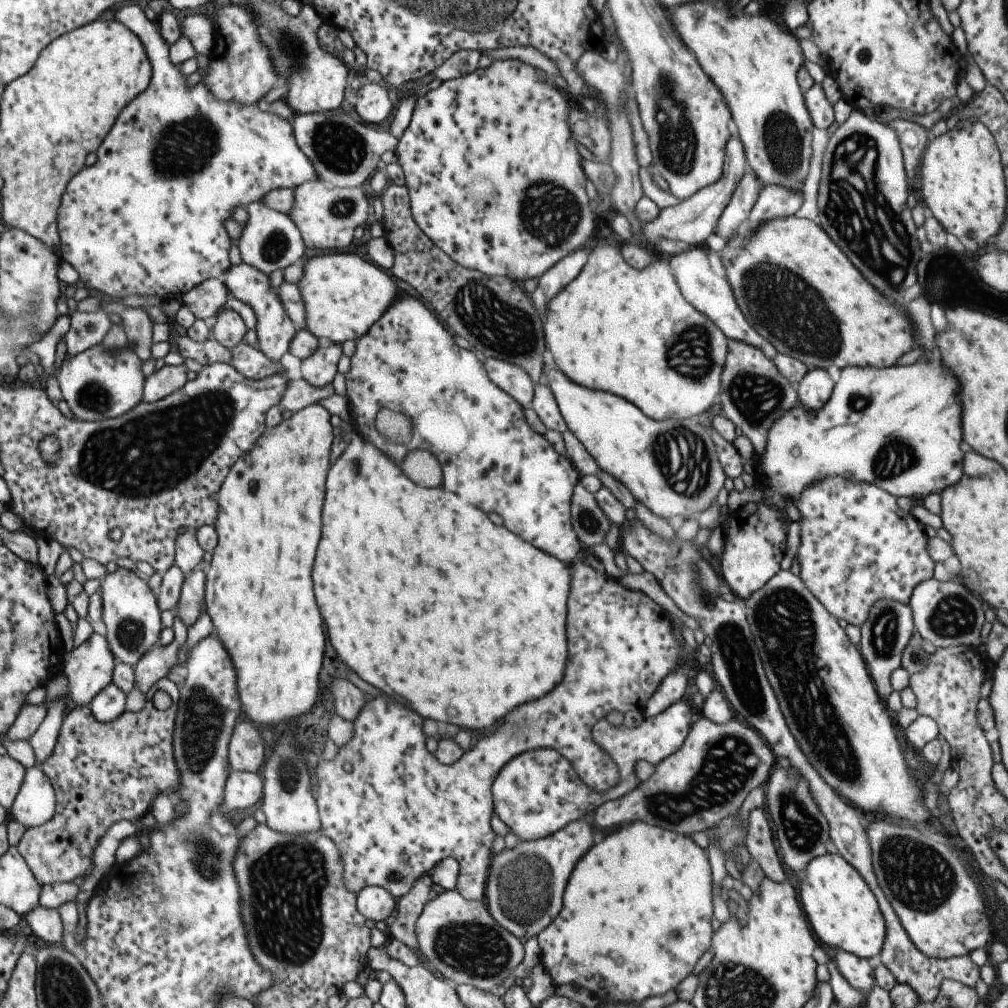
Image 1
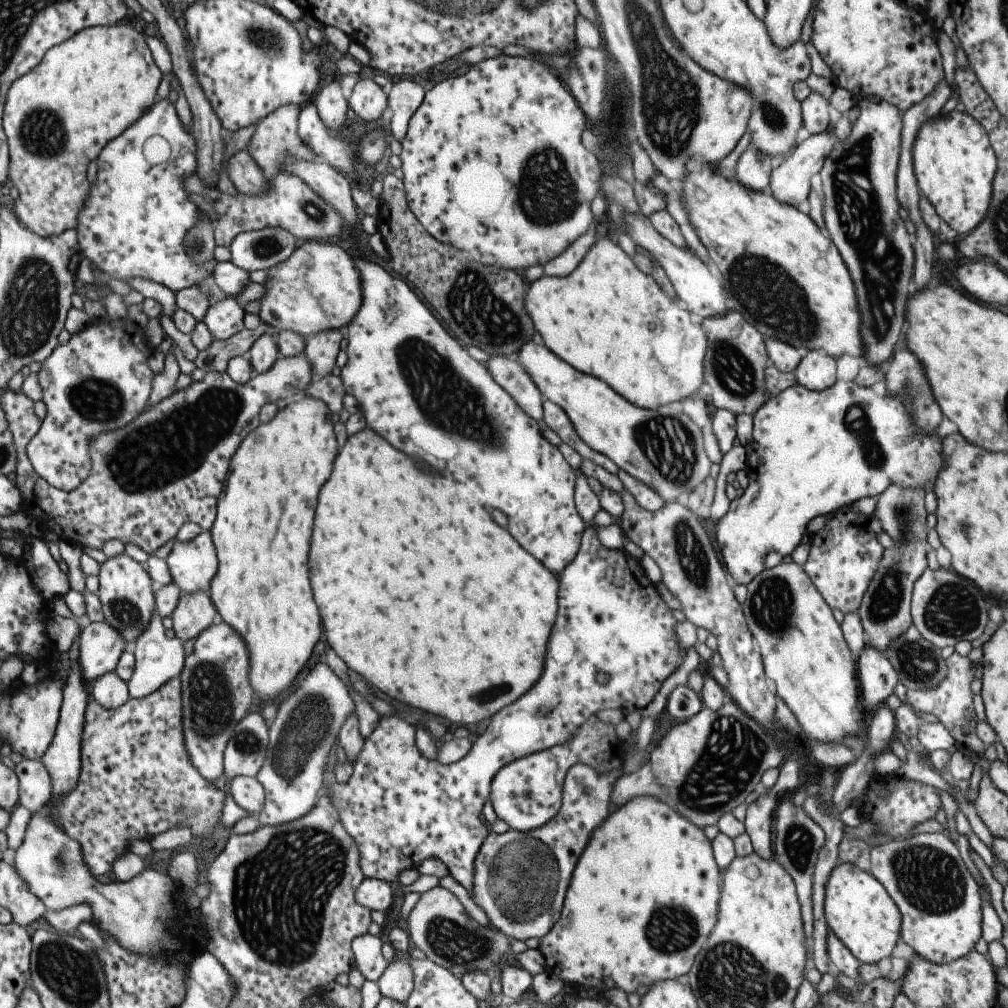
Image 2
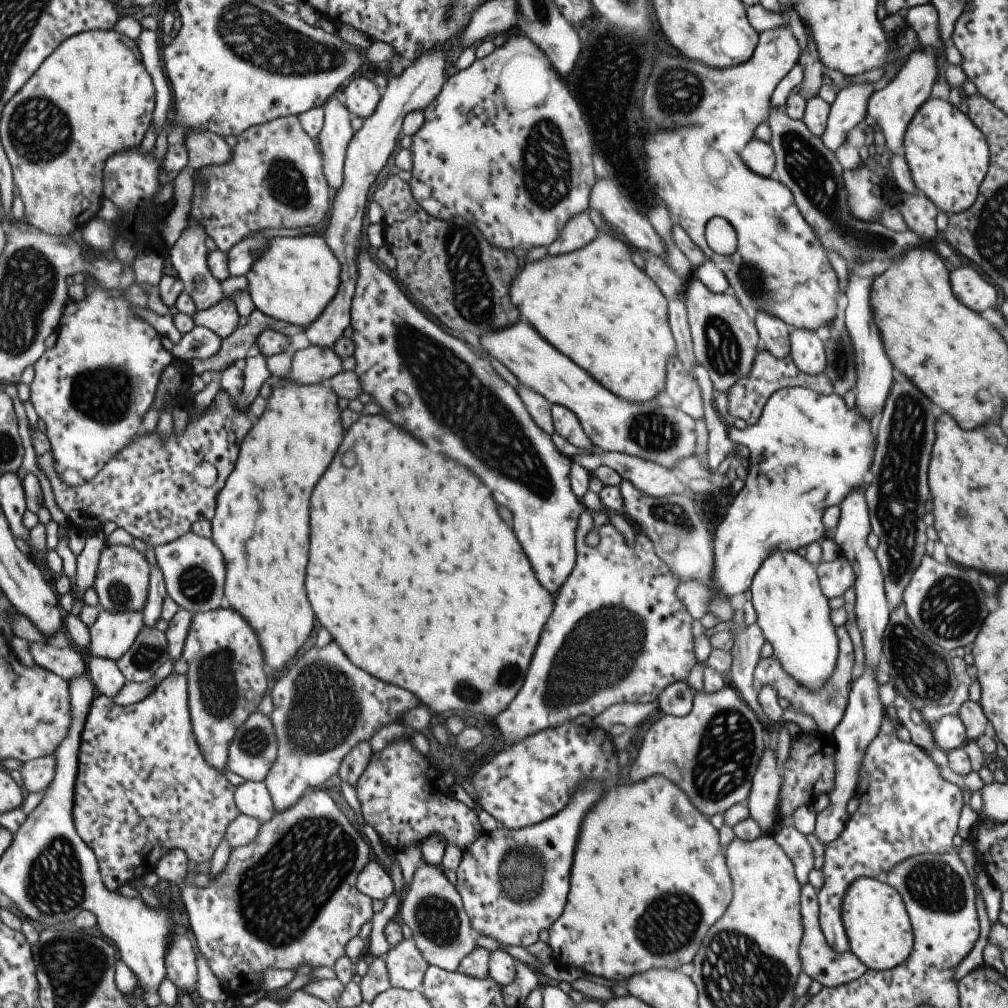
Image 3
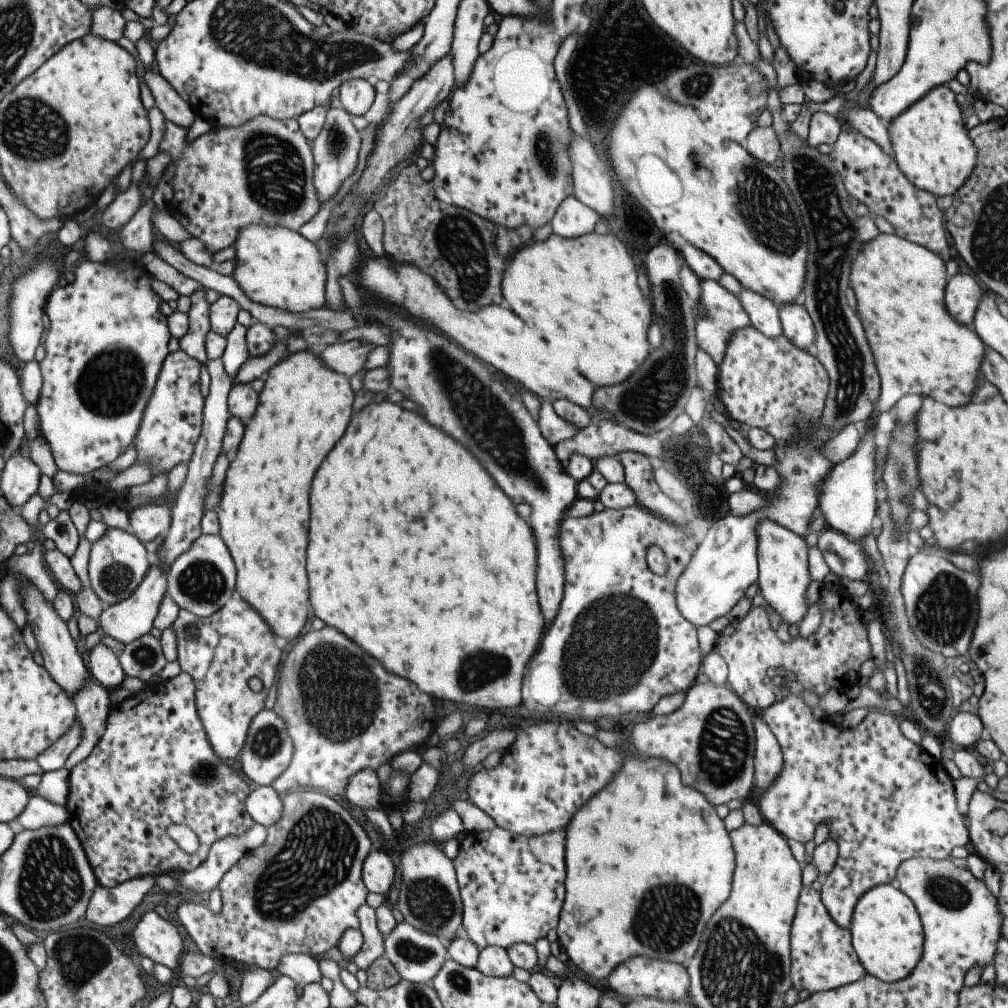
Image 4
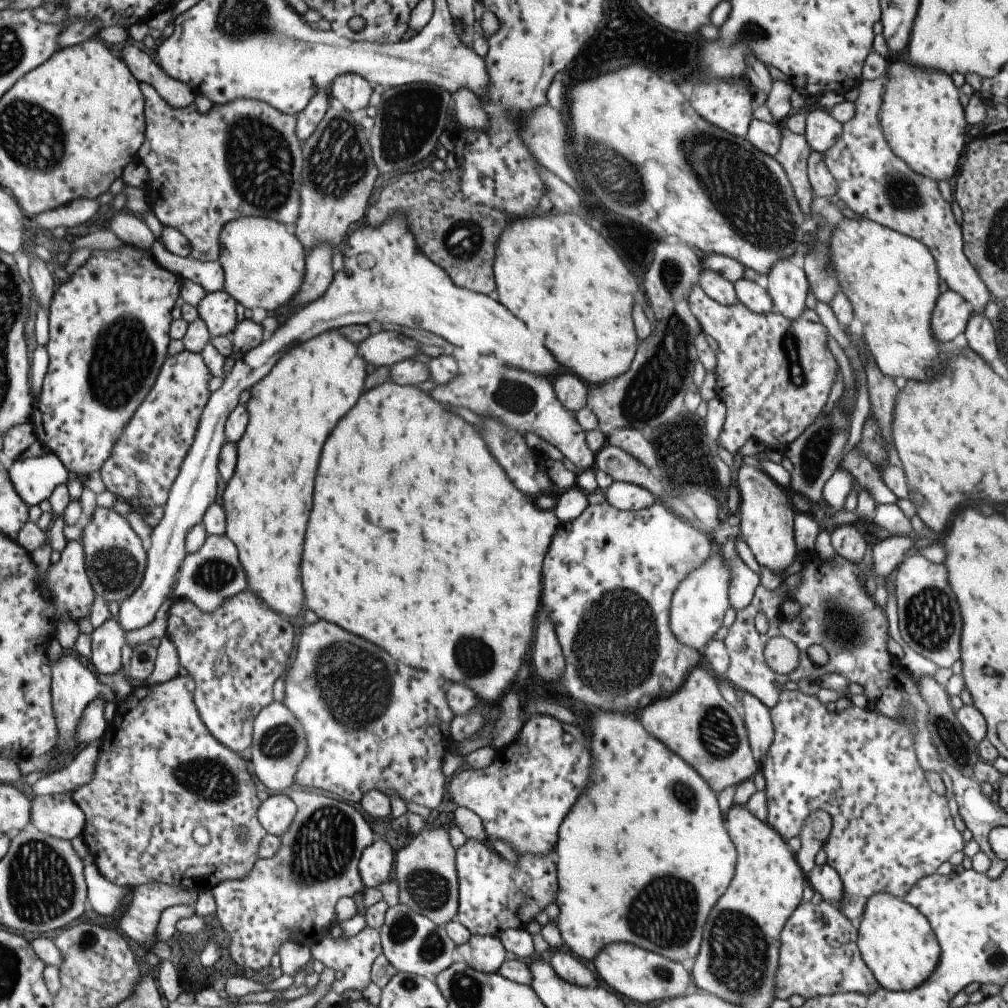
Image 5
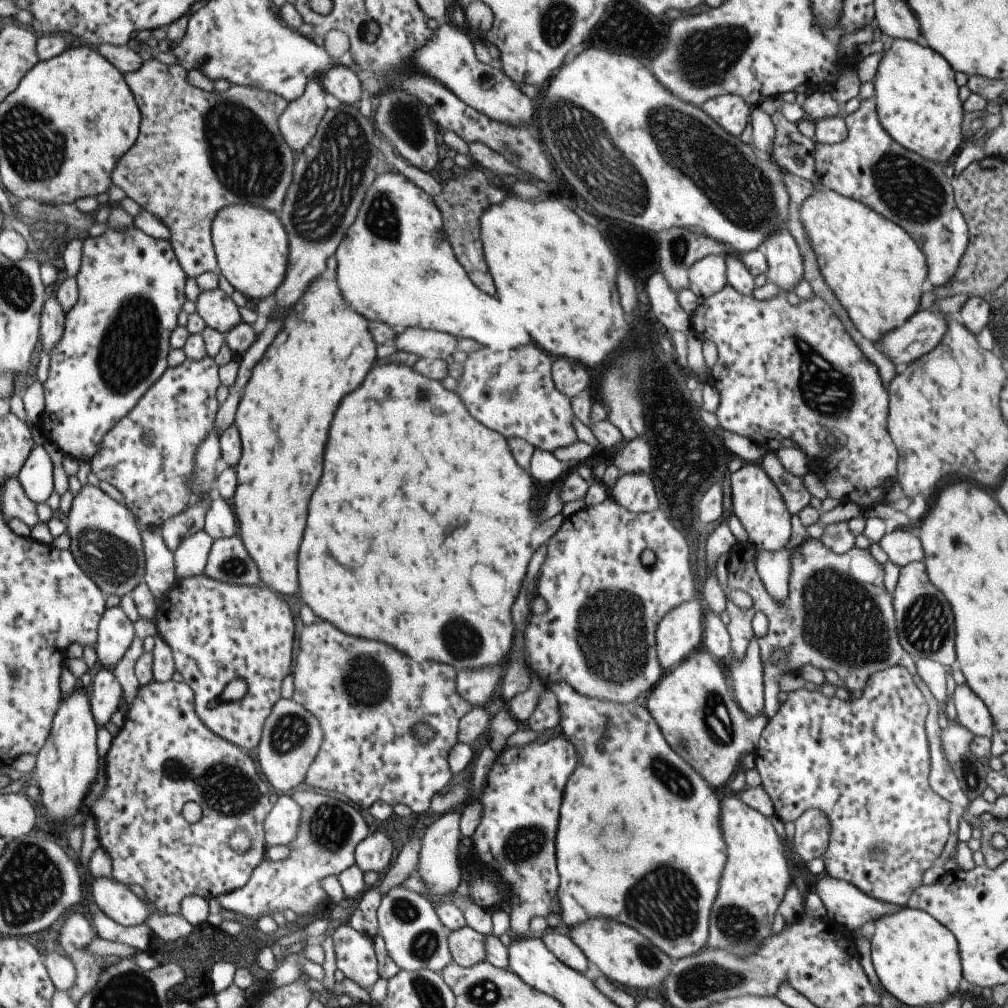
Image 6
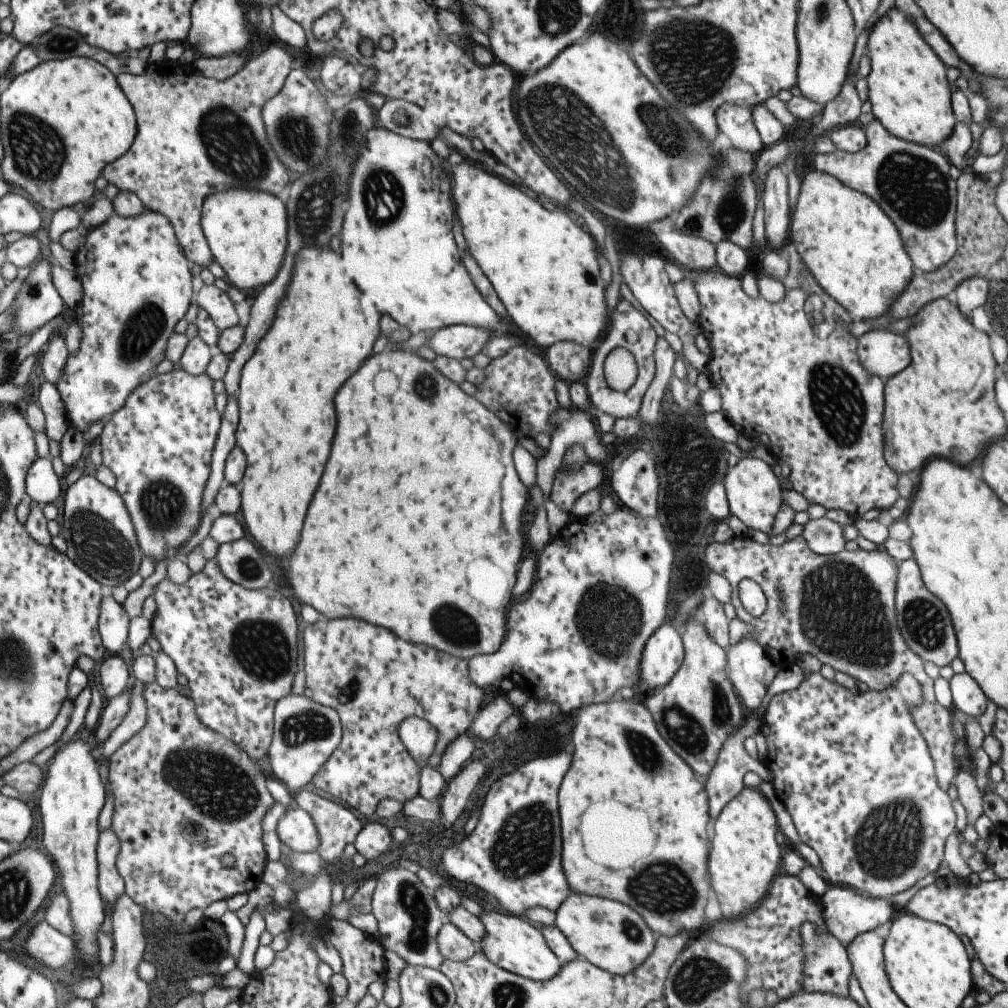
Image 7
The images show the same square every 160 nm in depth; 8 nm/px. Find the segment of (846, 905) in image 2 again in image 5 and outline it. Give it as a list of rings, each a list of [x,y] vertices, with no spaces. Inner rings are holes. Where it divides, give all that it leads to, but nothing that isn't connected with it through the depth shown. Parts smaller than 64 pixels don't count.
[[[878,893],[869,898],[856,932],[856,946],[877,984],[887,991],[910,991],[935,970],[940,948],[929,921],[909,903]]]

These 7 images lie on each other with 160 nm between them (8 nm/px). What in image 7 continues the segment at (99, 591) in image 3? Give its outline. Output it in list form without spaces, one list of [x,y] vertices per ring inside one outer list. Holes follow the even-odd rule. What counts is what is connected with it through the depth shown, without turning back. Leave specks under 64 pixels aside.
[[[86,470],[75,482],[66,486],[59,536],[66,544],[67,558],[104,589],[119,586],[138,572],[143,557],[137,546],[134,528],[122,498],[114,487],[100,483]]]

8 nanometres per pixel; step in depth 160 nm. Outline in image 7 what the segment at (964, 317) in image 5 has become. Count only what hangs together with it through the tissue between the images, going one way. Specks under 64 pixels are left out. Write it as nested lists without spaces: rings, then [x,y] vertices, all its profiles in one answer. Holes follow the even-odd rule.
[[[879,329],[856,339],[856,355],[863,370],[879,378],[889,378],[910,363],[910,351],[902,334]]]

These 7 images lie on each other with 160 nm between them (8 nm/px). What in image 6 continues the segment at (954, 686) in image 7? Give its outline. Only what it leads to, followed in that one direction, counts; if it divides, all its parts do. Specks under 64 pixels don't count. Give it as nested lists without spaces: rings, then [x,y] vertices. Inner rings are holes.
[[[966,683],[955,685],[950,697],[953,698],[957,722],[973,736],[990,737],[995,732],[987,707]]]

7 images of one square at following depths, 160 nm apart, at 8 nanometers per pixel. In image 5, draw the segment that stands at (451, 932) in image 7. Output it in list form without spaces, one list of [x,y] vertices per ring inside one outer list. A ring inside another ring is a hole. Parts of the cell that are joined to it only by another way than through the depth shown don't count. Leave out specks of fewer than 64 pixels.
[[[470,934],[467,942],[455,945],[454,950],[468,967],[482,973],[497,973],[507,954],[497,935]]]

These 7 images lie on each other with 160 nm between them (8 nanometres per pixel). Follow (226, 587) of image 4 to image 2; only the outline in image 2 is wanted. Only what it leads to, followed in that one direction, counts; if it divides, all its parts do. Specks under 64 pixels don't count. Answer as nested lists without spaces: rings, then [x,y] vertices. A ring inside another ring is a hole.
[[[202,531],[189,542],[173,542],[171,552],[165,558],[165,564],[169,568],[169,576],[171,581],[179,586],[179,595],[195,594],[195,590],[203,590],[207,592],[211,578],[215,576],[217,570],[216,551],[210,538],[210,532]]]

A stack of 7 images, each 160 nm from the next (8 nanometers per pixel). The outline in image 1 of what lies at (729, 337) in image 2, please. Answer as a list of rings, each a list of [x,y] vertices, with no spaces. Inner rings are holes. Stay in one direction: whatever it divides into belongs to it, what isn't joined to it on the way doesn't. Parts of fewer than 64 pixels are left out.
[[[735,339],[726,340],[720,386],[717,401],[721,405],[721,414],[739,426],[741,434],[751,442],[754,456],[758,456],[763,452],[767,429],[783,411],[797,403],[795,387],[783,378],[759,347]]]

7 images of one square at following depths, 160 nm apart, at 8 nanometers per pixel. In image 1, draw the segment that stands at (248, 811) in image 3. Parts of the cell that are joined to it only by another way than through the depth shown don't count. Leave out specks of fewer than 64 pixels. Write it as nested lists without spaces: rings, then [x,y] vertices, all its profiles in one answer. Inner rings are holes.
[[[230,770],[224,782],[223,800],[217,807],[219,813],[251,808],[262,795],[262,780],[256,773]]]

